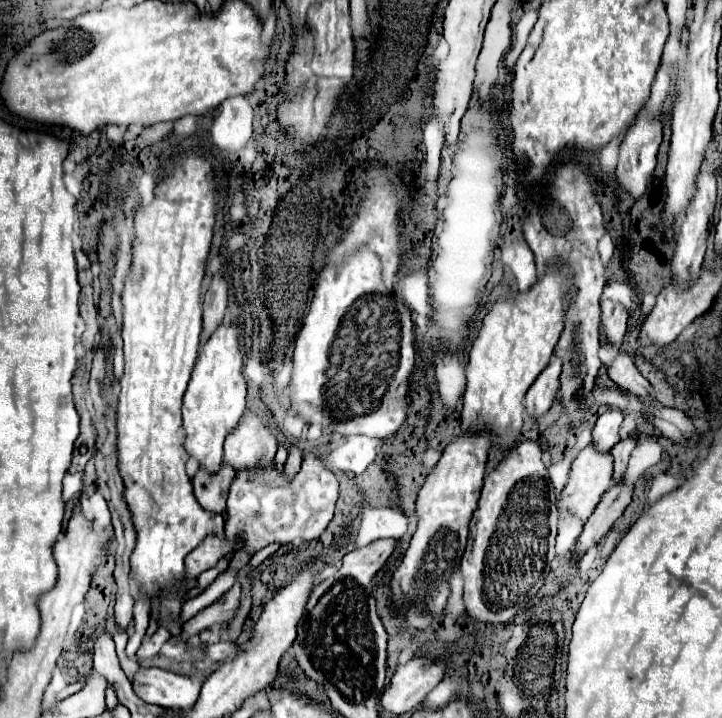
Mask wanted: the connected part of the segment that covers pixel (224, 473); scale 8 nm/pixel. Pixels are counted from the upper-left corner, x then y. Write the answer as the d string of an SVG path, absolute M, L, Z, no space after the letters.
M221 467L217 475L209 475L207 471L197 471L193 479L193 489L195 489L195 499L205 511L215 511L215 513L225 513L225 501L229 487L235 479L235 471L231 467Z

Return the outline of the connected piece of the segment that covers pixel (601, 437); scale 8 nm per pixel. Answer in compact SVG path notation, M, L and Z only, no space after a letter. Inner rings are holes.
M609 409L597 419L593 427L593 445L597 447L597 451L601 453L611 451L613 445L619 443L621 423L623 423L623 413L617 409Z

